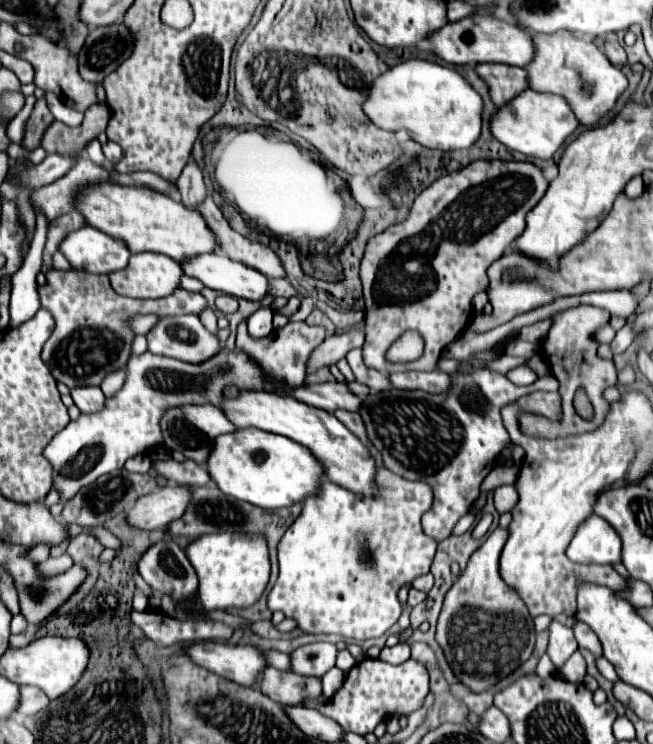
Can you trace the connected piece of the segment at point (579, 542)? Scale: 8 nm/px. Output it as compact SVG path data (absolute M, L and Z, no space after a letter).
M599 515L589 517L567 547L567 557L581 565L621 563L621 537Z

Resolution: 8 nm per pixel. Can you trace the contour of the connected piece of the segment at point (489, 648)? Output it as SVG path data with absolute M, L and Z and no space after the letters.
M497 527L471 555L467 569L447 591L437 621L437 643L443 647L457 679L475 693L499 683L525 663L535 645L533 617L527 613L527 605L499 573L499 557L507 537L509 529Z

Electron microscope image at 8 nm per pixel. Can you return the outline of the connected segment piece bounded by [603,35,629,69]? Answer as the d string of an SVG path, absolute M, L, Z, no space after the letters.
M611 35L611 37L607 37L605 39L605 55L609 57L609 61L615 65L615 67L625 67L625 65L629 65L627 63L627 53L625 53L625 49L619 45L619 41Z

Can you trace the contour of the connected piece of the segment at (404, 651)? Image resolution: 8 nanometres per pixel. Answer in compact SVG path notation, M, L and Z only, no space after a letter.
M397 643L395 647L385 647L381 651L381 659L385 663L405 663L411 657L411 649L407 643Z

